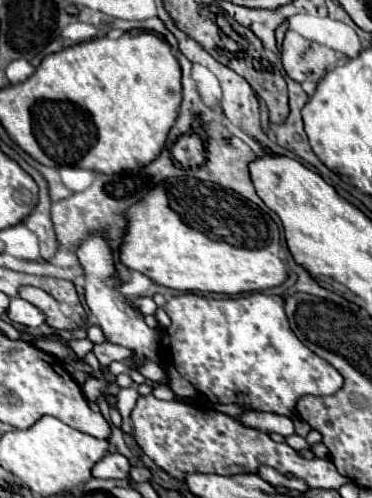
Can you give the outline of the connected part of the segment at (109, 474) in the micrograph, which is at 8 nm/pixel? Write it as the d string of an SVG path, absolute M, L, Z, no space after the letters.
M105 453L101 457L101 461L95 463L91 475L99 477L99 479L125 479L125 477L129 477L129 469L131 469L131 465L123 455Z

